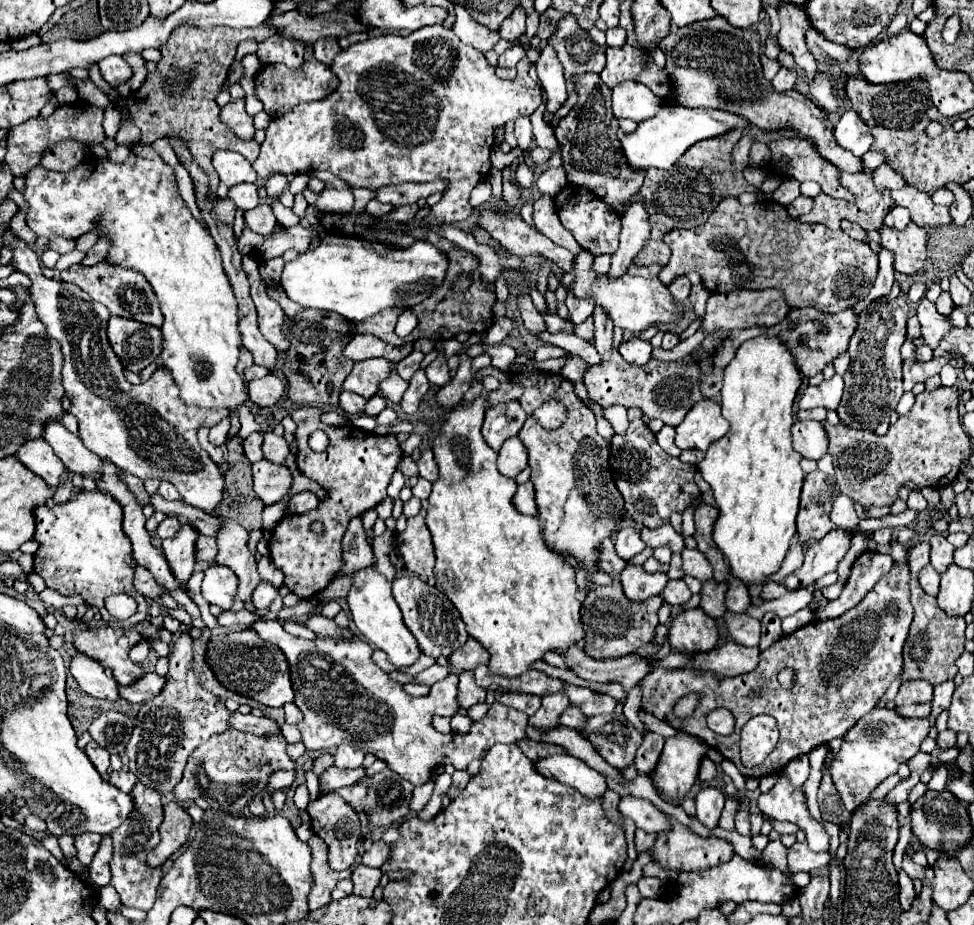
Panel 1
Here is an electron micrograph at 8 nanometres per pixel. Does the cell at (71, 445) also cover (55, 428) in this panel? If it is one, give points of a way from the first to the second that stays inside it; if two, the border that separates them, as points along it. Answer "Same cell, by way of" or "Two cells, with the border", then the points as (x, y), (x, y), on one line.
Same cell, by way of (60, 441)

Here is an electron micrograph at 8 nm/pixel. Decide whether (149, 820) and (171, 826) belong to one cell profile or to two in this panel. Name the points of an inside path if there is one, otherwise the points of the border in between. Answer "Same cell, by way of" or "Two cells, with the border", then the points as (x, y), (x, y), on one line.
Two cells, with the border (161, 867), (150, 867), (147, 862), (147, 856), (156, 848), (156, 845), (160, 843), (159, 828), (160, 823), (164, 820), (163, 806)

